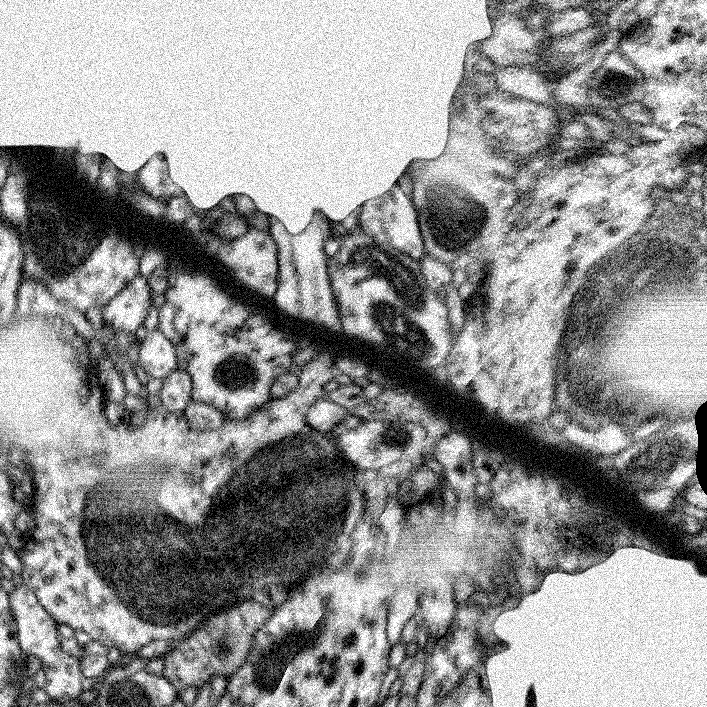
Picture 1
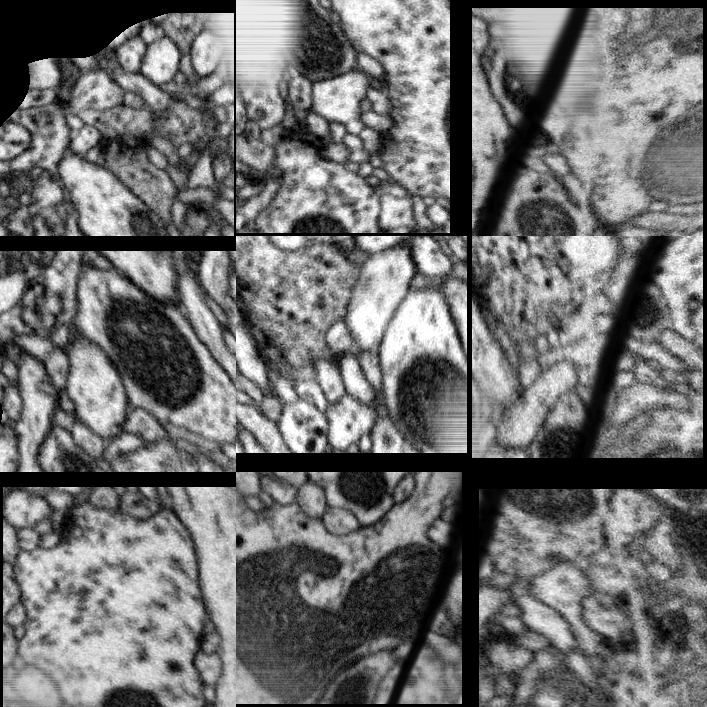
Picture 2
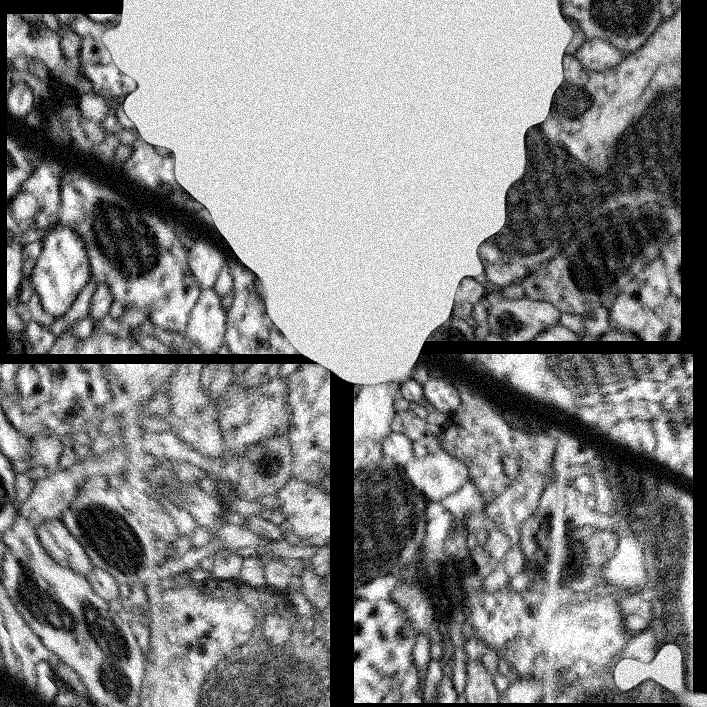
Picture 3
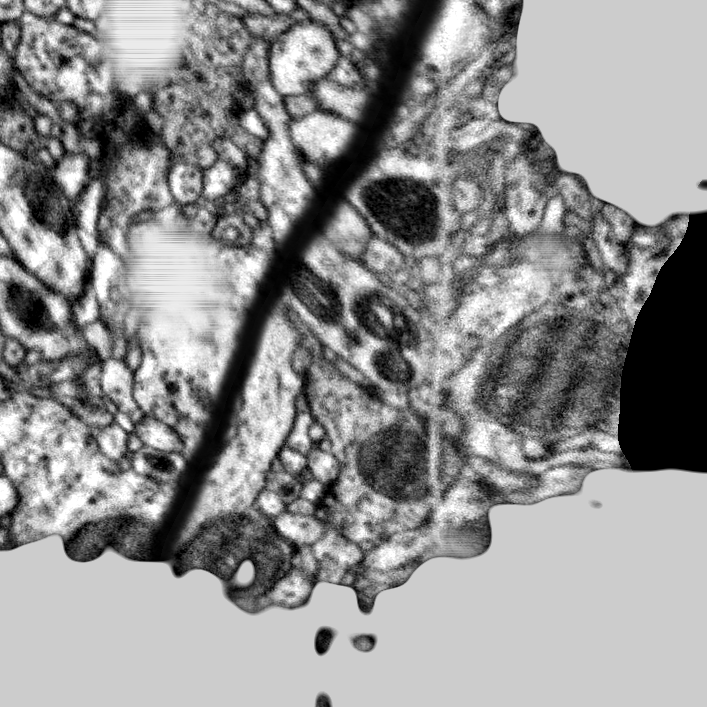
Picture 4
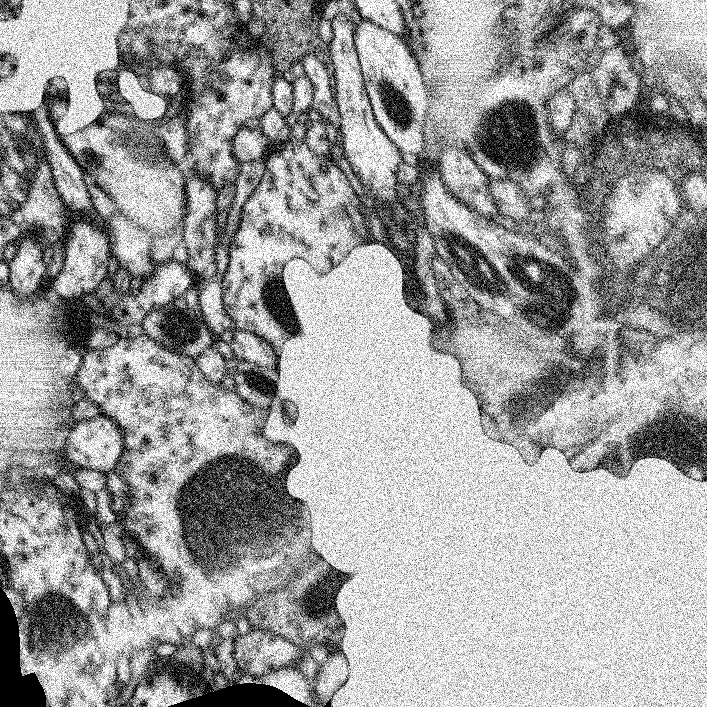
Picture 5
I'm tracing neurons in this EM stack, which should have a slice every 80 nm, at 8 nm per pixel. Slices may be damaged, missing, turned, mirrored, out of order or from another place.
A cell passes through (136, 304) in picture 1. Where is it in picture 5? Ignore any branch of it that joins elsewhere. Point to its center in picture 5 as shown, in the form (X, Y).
(211, 294)

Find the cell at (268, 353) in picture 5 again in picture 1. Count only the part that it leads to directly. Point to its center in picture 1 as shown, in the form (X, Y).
(156, 355)

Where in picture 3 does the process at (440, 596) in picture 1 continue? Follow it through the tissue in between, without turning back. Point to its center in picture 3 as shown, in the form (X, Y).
(481, 695)

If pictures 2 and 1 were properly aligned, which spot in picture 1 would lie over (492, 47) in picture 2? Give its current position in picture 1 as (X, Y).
(340, 234)

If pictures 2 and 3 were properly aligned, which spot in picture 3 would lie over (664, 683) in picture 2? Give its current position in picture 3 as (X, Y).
(562, 615)

